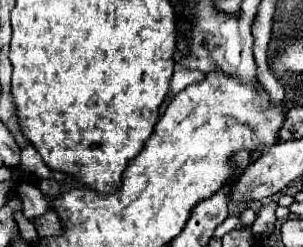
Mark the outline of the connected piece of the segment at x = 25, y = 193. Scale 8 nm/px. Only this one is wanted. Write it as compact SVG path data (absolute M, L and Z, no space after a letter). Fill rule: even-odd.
M20 183L18 185L18 195L22 199L22 211L24 211L24 215L30 223L34 223L34 219L42 217L50 209L50 205L44 199L44 195L40 193L40 189L36 189L30 183Z

